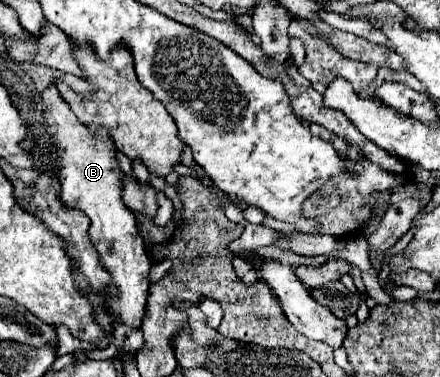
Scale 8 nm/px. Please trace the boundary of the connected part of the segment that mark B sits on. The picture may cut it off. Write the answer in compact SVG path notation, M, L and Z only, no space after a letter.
M55 86L41 92L43 100L43 114L45 124L49 126L49 134L57 138L57 150L59 150L59 180L61 180L61 202L67 208L81 210L89 220L89 236L91 242L99 254L101 264L109 270L113 284L111 292L117 292L117 298L111 298L111 310L133 328L141 326L143 314L145 314L145 300L149 290L149 268L151 260L145 252L145 242L139 234L137 220L133 212L127 210L127 206L121 200L123 194L123 172L117 164L117 148L113 146L113 140L109 134L101 128L95 134L91 134L71 112L69 104L61 98L59 90Z

